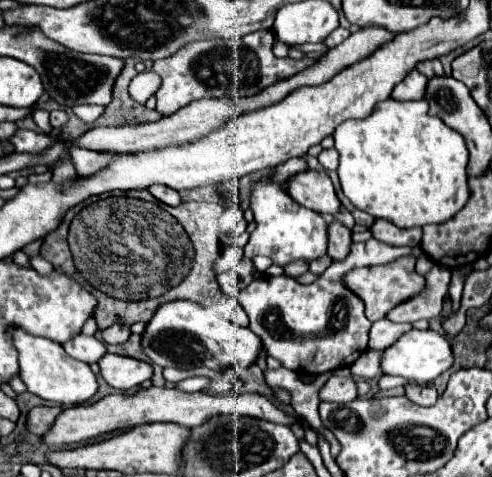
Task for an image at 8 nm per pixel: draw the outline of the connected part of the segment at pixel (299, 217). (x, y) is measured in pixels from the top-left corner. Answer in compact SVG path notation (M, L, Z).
M304 158L288 160L288 164L276 166L274 174L268 180L254 186L250 208L254 210L254 220L256 220L258 226L252 232L250 242L244 248L242 264L234 272L218 276L218 284L220 284L220 288L226 296L230 296L230 298L238 296L238 292L252 282L252 272L254 272L252 258L258 256L258 254L264 254L264 256L272 258L272 262L280 264L280 266L286 266L288 262L298 260L298 258L310 262L310 260L320 258L320 256L326 254L328 234L326 234L326 222L322 220L322 216L316 214L314 210L302 208L300 204L292 202L290 196L280 188L280 182L284 182L284 180L288 180L288 176L294 176L296 172L304 172L304 170L308 170Z

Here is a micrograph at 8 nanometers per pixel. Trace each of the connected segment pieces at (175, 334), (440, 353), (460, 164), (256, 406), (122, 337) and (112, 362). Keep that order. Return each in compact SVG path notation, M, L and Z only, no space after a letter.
M172 300L160 304L144 328L142 348L154 364L162 368L174 366L180 370L198 366L212 370L224 370L228 366L246 368L256 362L260 354L264 354L260 338L250 328L238 328L210 308L190 300Z
M414 328L404 332L392 346L388 346L380 360L380 368L384 374L402 376L416 382L436 380L450 366L452 366L452 348L450 342L444 338L444 334L438 334L434 330L414 330Z
M394 98L376 104L372 116L346 120L334 132L336 150L340 154L338 176L344 196L374 218L386 218L398 228L414 228L426 224L442 224L450 220L470 198L468 186L468 148L464 138L448 128L438 116L428 112L428 102L398 102Z
M148 388L138 390L136 394L110 394L102 398L96 404L80 404L66 408L46 432L44 440L48 444L80 444L90 438L96 438L100 434L116 432L116 430L130 430L134 426L146 424L146 422L174 422L180 426L200 426L204 420L216 416L216 414L244 414L244 416L256 416L264 420L272 420L278 424L292 424L294 420L280 408L276 408L268 398L260 394L240 394L240 396L210 396L204 392L182 392L176 388Z
M114 324L106 330L102 330L102 340L106 344L122 344L128 340L128 336L130 336L130 326L126 326L126 324Z
M106 354L98 364L102 378L116 390L138 388L144 380L152 378L152 366L130 356Z

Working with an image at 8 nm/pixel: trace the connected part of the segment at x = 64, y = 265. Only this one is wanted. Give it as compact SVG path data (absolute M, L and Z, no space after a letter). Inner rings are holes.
M76 206L76 208L72 208L72 210L64 216L62 224L60 224L52 234L48 234L48 236L44 238L44 244L42 244L42 250L40 250L40 256L44 256L52 266L56 266L56 268L60 266L66 274L70 274L70 276L74 276L74 278L78 278L78 274L76 274L74 262L72 262L72 254L70 254L70 250L68 250L66 236L68 236L68 226L70 226L70 222L72 222L72 218L78 214L80 208L82 208L82 206Z

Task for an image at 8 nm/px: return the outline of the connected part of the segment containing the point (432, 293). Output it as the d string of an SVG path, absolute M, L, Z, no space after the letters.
M434 264L434 268L424 276L426 278L426 286L420 292L420 296L412 296L408 300L404 300L402 304L398 304L396 308L392 308L386 318L392 322L416 322L416 320L430 320L440 316L442 312L442 302L444 302L444 294L448 290L450 284L450 270L448 268L438 268Z

